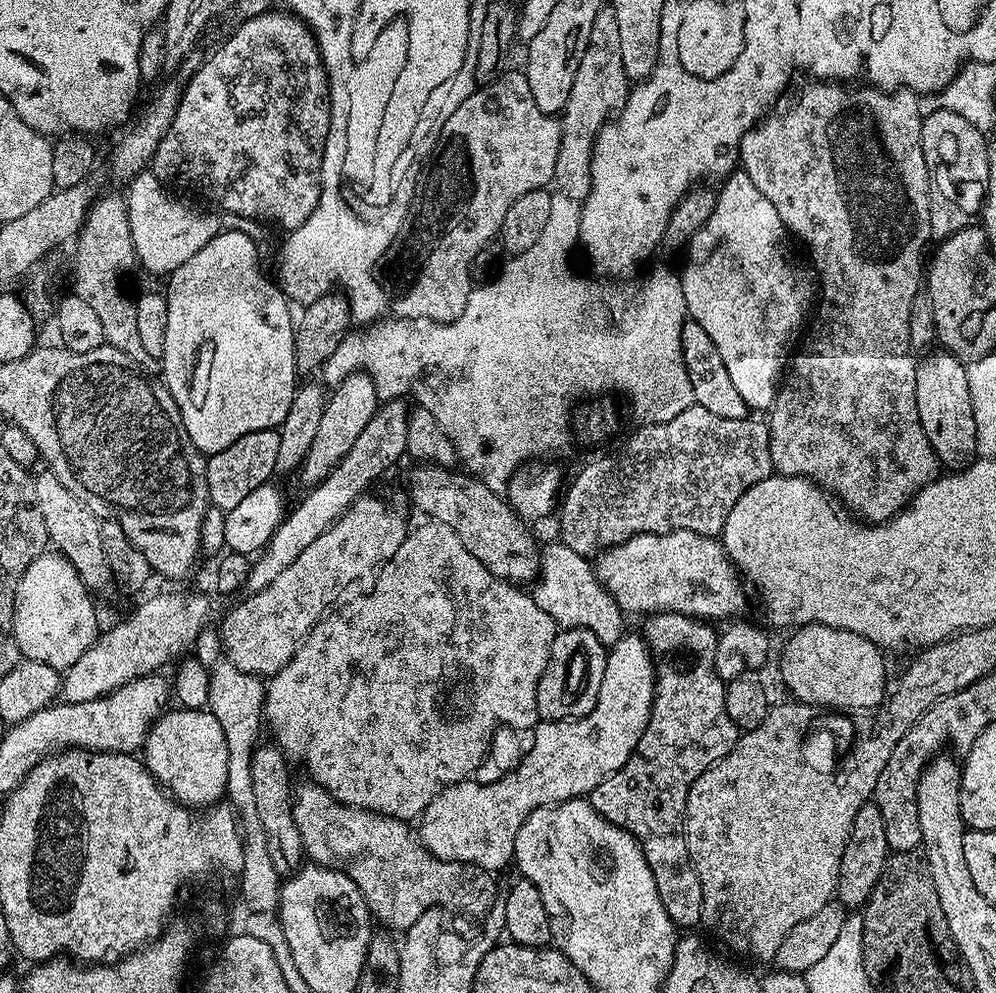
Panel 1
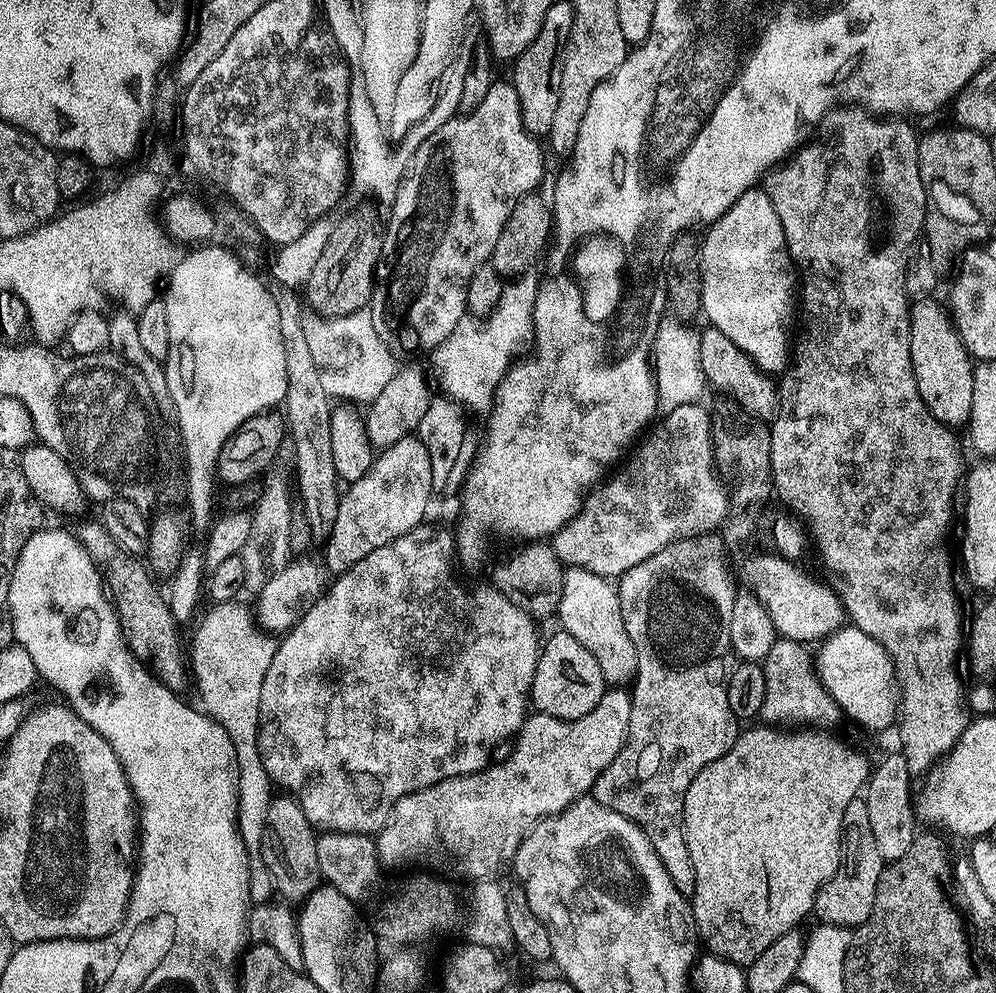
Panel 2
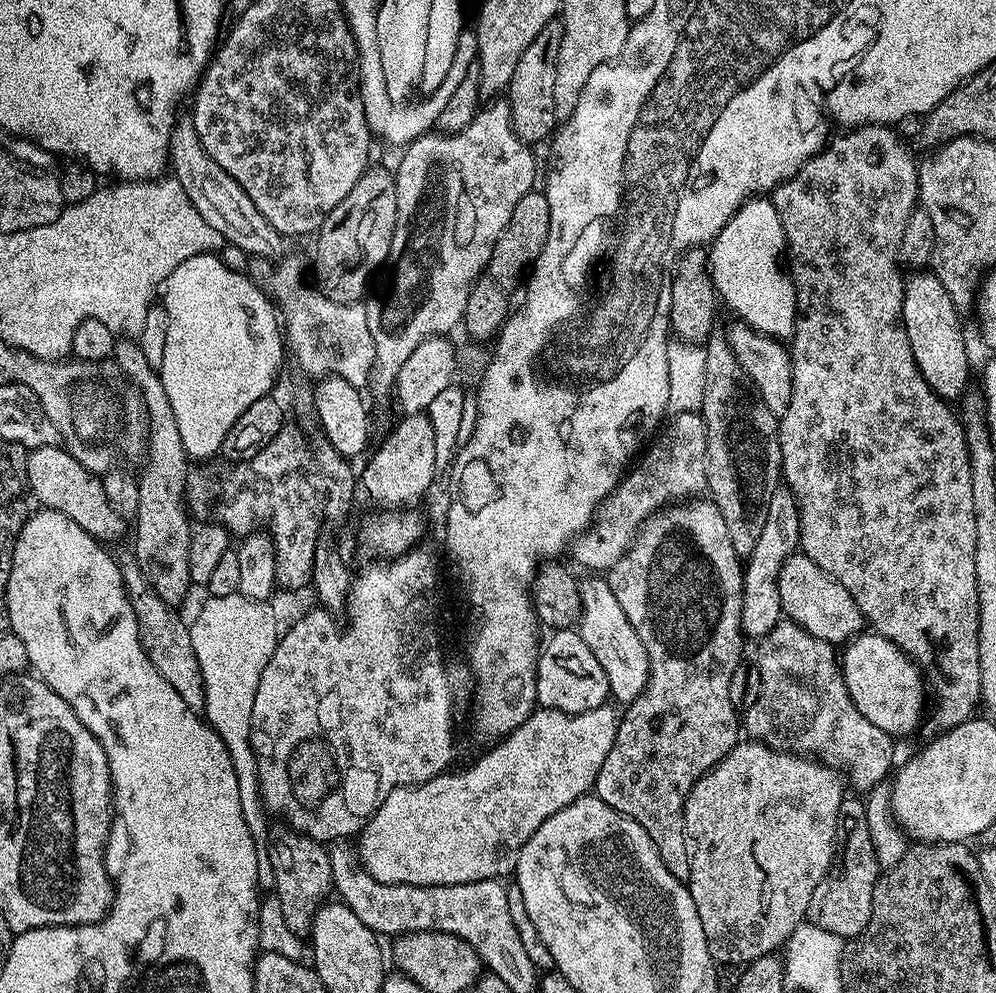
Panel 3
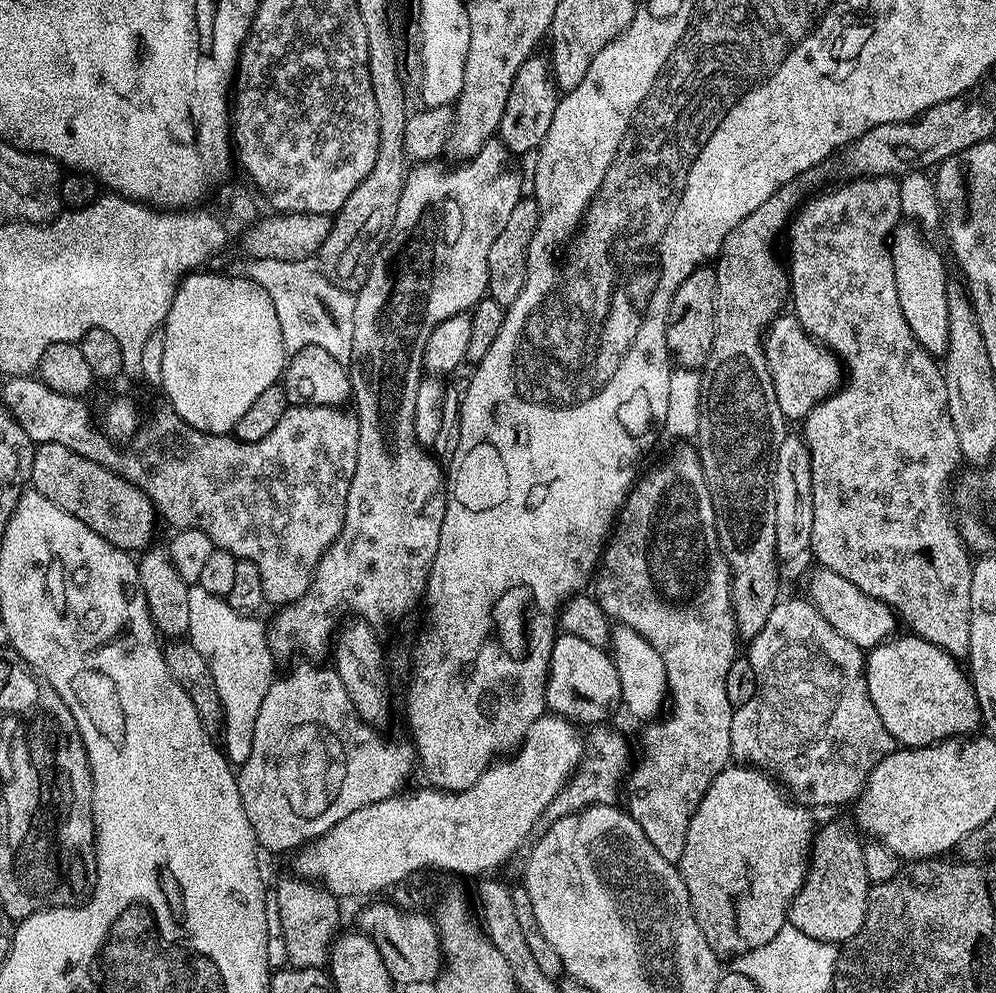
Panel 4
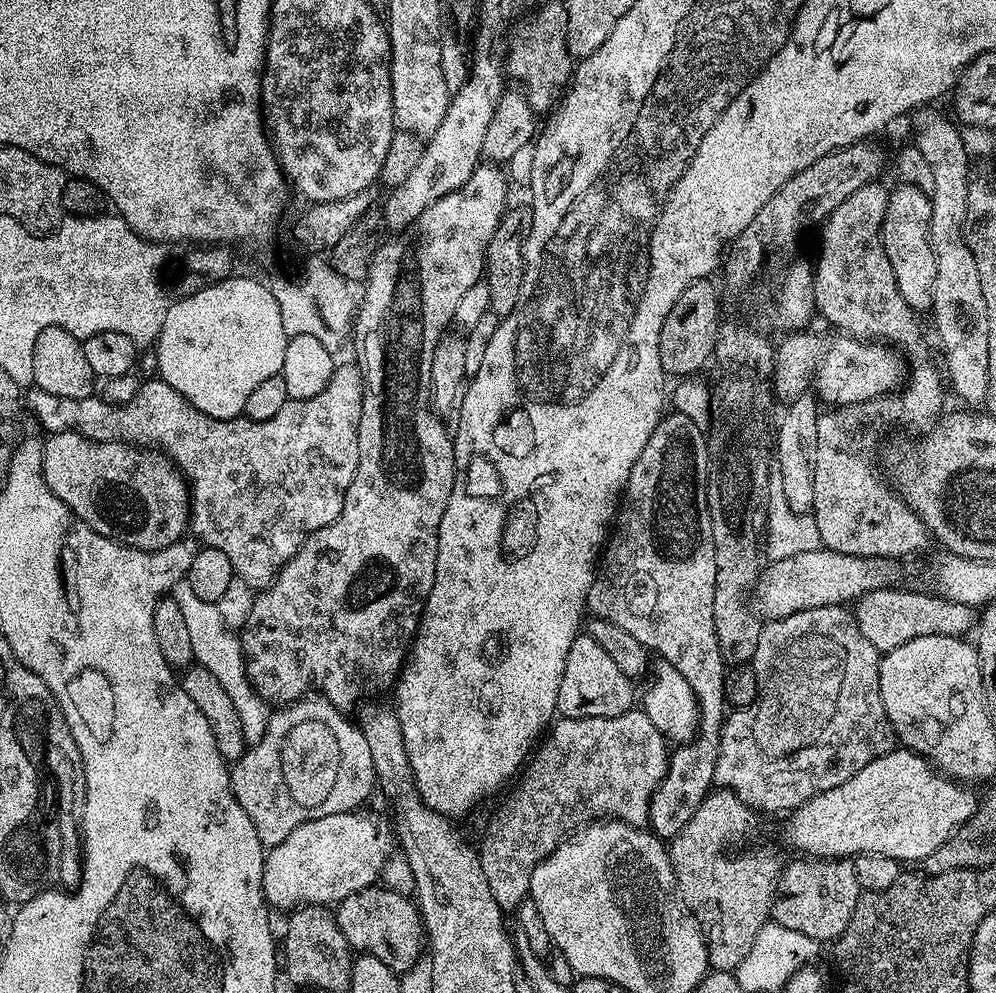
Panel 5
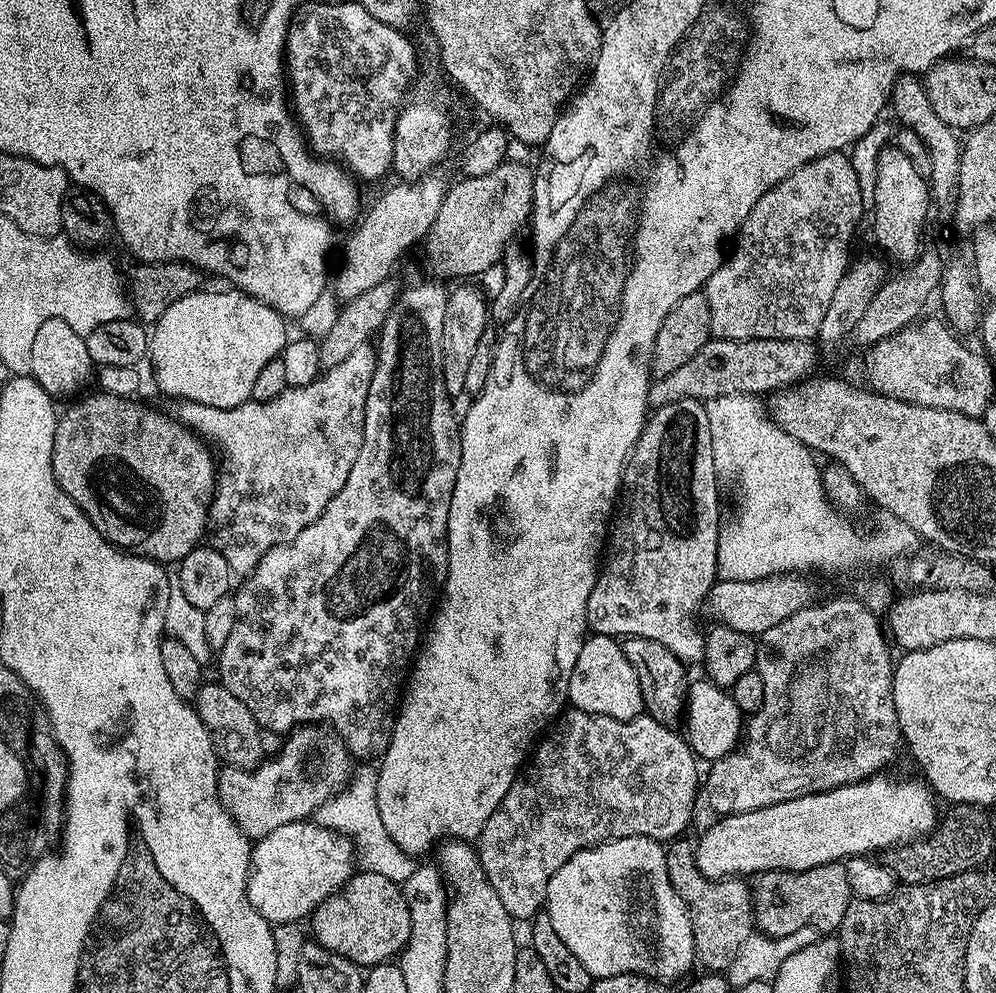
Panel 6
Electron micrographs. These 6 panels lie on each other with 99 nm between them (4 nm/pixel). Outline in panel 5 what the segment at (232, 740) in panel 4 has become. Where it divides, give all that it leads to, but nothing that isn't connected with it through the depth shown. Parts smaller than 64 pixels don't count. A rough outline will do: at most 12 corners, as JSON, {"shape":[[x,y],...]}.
{"shape":[[186,578],[170,597],[182,610],[195,663],[210,670],[241,718],[261,698],[239,635]]}

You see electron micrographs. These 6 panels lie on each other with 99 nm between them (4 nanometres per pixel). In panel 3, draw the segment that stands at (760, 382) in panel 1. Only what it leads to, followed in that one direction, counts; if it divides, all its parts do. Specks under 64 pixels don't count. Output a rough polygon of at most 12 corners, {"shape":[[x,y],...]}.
{"shape":[[753,198],[708,267],[723,307],[781,342],[796,326],[782,218]]}

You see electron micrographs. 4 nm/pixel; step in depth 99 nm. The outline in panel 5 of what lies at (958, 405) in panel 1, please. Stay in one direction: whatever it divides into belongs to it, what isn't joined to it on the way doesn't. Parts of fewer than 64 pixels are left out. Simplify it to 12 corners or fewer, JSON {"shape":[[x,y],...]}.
{"shape":[[897,183],[880,227],[898,294],[934,294],[929,193]]}

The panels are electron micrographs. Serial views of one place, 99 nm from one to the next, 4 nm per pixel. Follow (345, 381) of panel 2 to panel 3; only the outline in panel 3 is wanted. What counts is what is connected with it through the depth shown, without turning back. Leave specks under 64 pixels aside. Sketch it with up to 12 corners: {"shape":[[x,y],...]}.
{"shape":[[251,257],[286,342],[315,378],[363,389],[374,338],[363,303],[330,302],[304,264]]}

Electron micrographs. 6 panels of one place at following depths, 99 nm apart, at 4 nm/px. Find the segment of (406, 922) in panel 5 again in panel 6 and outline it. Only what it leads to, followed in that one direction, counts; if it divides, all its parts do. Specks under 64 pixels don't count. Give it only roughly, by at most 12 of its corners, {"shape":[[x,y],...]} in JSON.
{"shape":[[357,871],[310,917],[311,939],[361,966],[410,938],[401,885]]}

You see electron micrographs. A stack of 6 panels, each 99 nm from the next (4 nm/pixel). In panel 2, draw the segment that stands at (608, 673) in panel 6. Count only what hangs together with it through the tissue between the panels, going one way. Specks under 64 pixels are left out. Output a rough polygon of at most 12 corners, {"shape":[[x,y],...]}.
{"shape":[[569,632],[543,641],[530,697],[536,712],[577,720],[606,681]]}

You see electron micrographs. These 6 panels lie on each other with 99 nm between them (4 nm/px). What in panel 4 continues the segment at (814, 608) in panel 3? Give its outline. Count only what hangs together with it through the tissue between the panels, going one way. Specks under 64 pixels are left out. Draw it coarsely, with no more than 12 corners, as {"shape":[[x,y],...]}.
{"shape":[[813,567],[807,599],[862,650],[898,628],[886,602]]}

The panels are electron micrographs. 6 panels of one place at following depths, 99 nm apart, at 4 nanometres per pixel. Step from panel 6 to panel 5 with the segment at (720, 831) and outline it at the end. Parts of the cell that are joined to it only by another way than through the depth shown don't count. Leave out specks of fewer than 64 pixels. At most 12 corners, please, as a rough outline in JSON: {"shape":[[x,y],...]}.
{"shape":[[903,746],[798,805],[812,858],[925,858],[977,810]]}

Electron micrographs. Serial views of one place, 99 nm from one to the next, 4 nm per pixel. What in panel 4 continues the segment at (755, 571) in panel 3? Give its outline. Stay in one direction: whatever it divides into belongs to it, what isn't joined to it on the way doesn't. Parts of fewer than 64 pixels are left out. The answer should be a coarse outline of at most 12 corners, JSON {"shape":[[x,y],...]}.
{"shape":[[803,435],[776,455],[774,538],[781,561],[809,551],[814,526]]}

